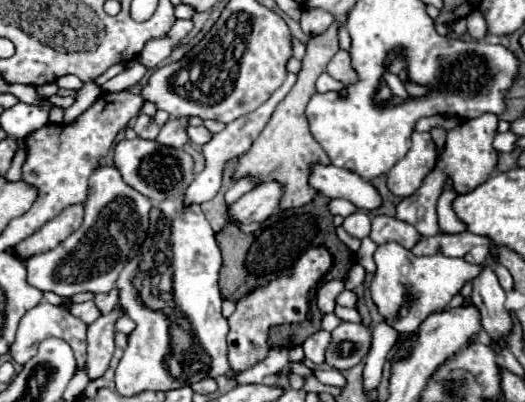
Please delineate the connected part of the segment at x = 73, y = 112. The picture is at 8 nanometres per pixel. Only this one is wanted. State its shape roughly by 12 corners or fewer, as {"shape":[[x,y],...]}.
{"shape":[[94,80],[76,92],[64,122],[74,122],[100,94]]}

